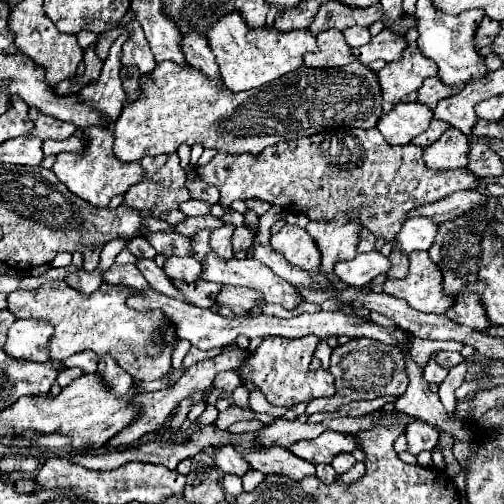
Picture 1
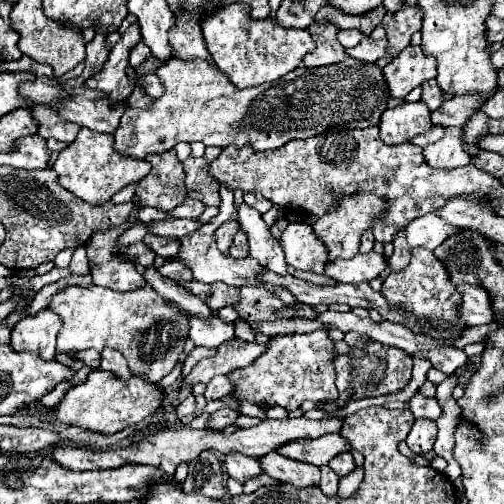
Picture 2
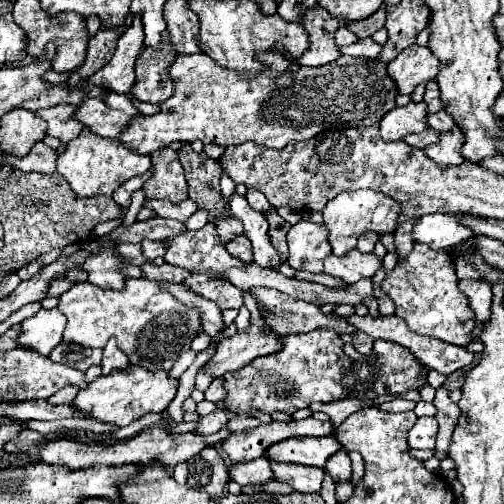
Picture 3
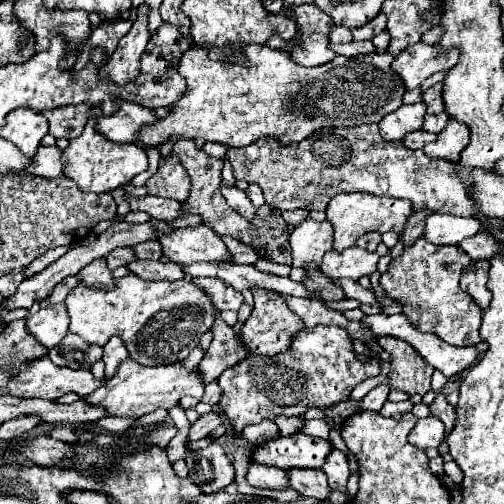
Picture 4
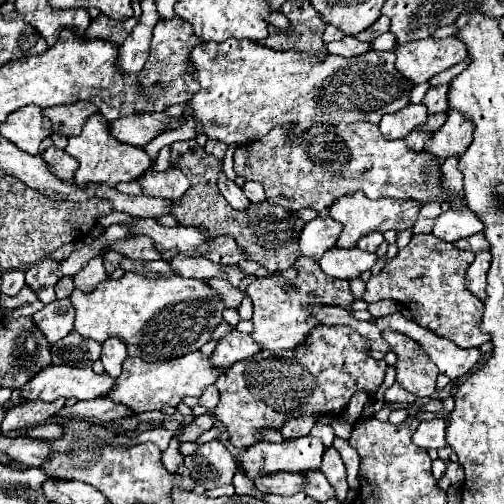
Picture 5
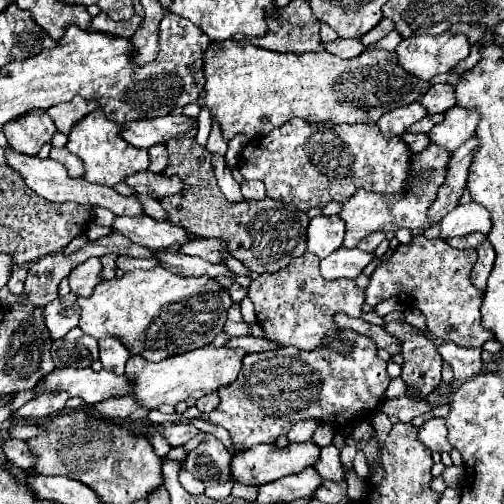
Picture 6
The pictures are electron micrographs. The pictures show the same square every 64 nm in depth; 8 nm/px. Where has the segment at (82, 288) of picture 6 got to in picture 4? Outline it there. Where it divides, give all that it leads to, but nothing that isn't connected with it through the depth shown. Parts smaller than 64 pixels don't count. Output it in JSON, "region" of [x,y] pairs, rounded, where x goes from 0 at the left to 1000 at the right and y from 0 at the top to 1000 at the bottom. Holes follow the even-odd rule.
{"region":[[[190,512],[187,520],[179,520],[175,528],[167,528],[155,540],[159,556],[183,571],[202,571],[202,575],[218,575],[230,571],[230,556],[222,548],[222,536],[210,524],[210,512]]]}

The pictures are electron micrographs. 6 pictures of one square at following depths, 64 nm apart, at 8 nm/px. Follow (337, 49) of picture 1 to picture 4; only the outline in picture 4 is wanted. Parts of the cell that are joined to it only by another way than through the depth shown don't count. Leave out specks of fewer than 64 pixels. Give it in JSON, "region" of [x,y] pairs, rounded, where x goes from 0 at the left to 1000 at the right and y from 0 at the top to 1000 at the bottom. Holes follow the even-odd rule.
{"region":[[[599,8],[583,16],[587,48],[599,63],[603,91],[587,91],[583,83],[567,83],[552,71],[532,79],[536,95],[575,99],[583,95],[583,123],[599,131],[639,131],[667,115],[667,103],[655,99],[655,63],[667,52],[651,28],[643,28],[627,8]]]}

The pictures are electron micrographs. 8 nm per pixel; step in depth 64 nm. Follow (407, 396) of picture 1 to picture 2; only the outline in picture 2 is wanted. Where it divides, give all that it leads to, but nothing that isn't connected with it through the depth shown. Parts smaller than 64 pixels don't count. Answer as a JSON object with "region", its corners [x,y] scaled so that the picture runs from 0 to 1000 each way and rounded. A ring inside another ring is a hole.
{"region":[[[825,778],[810,794],[810,813],[821,821],[821,829],[849,829],[849,833],[869,833],[877,825],[877,810],[865,790],[845,790],[833,778]]]}

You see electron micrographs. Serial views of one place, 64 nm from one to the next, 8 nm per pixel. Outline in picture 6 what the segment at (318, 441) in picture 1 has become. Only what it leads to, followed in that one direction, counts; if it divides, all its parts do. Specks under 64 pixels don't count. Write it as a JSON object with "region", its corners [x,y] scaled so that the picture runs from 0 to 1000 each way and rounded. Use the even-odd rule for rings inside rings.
{"region":[[[619,873],[599,877],[599,881],[575,877],[567,889],[552,889],[544,881],[512,881],[512,885],[500,885],[500,889],[484,893],[484,897],[468,897],[464,901],[464,913],[460,913],[460,948],[472,952],[472,956],[484,956],[484,960],[508,960],[508,964],[516,964],[516,960],[552,952],[560,944],[599,937],[603,929],[627,925],[627,917],[635,909],[635,893],[639,889],[631,881],[623,881]]]}

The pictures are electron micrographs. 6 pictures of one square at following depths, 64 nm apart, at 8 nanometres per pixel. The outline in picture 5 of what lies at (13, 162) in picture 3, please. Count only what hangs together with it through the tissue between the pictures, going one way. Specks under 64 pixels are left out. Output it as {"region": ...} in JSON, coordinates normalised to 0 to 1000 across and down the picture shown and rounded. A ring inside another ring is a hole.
{"region":[[[99,290],[87,306],[83,306],[87,321],[95,333],[103,333],[103,345],[115,349],[119,357],[143,357],[147,337],[151,337],[151,317],[143,310],[135,310],[127,298]]]}

